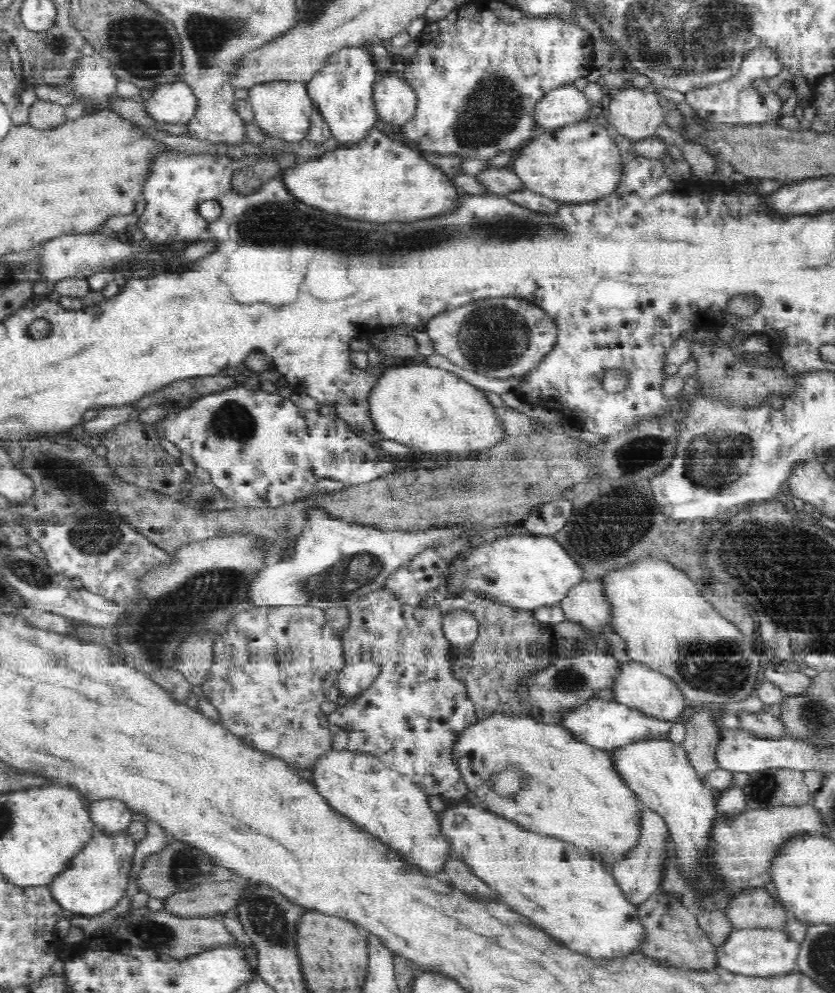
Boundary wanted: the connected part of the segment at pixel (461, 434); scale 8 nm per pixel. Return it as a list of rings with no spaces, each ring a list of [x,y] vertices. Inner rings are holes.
[[[425,362],[386,371],[369,403],[378,433],[431,455],[450,452],[450,456],[460,458],[460,454],[482,454],[508,437],[503,415],[486,399],[484,390]]]

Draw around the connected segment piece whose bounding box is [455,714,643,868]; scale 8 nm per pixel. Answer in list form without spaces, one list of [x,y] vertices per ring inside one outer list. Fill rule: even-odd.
[[[525,715],[490,716],[478,721],[466,730],[455,746],[455,761],[463,773],[469,791],[474,792],[485,803],[490,813],[515,822],[526,830],[584,846],[590,857],[600,860],[609,868],[625,861],[642,838],[643,809],[639,805],[639,795],[632,790],[631,784],[614,761],[615,749],[600,749],[580,740],[564,725],[548,725]],[[504,768],[521,768],[527,779],[532,782],[532,790],[524,790],[512,798],[500,797],[487,784],[490,776]]]

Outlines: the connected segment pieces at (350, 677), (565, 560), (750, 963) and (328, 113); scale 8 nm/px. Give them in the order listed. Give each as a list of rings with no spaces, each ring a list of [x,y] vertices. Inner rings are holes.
[[[360,660],[356,664],[344,666],[340,672],[336,685],[341,694],[348,698],[360,694],[362,690],[374,683],[374,680],[382,674],[382,668],[373,660]]]
[[[508,534],[464,552],[450,570],[450,587],[456,590],[469,588],[479,595],[508,606],[533,611],[543,606],[559,605],[581,582],[587,580],[583,566],[553,536]]]
[[[734,929],[728,940],[718,948],[719,966],[749,977],[786,976],[797,972],[801,943],[785,929]]]
[[[360,46],[331,54],[324,68],[306,82],[307,93],[326,125],[330,127],[332,138],[339,146],[358,145],[375,128],[380,118],[372,102],[372,86],[378,77],[370,53],[365,47]]]

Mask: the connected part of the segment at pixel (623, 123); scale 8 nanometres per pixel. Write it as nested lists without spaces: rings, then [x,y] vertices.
[[[622,89],[611,96],[603,120],[616,134],[632,142],[642,141],[664,123],[666,111],[660,107],[660,97],[651,89]]]

